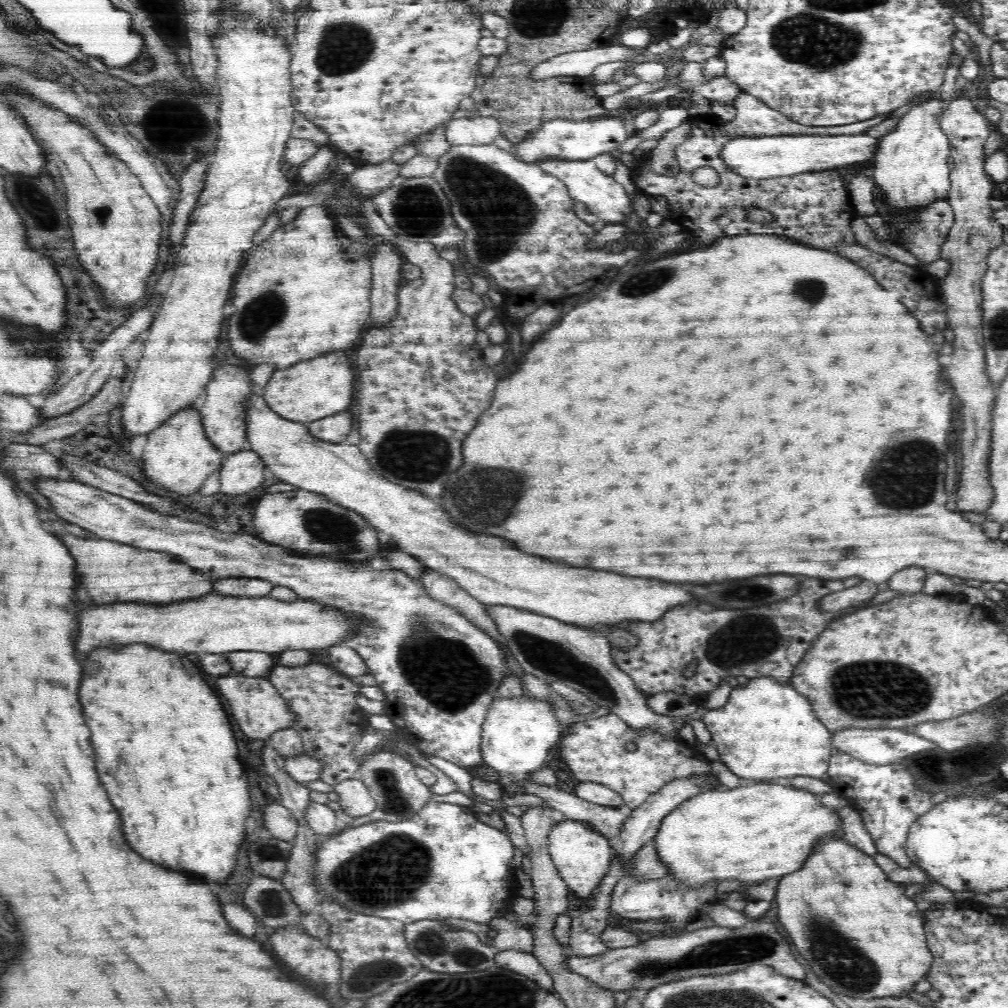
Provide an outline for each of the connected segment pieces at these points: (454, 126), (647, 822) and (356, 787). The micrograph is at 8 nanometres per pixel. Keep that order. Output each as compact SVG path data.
M477 114L473 117L452 118L445 131L451 146L493 144L501 134L500 121Z
M700 774L700 776L688 776L688 778L680 778L680 780L674 780L666 786L660 788L660 790L654 794L651 794L646 802L643 802L639 807L631 810L629 817L624 821L622 830L619 834L619 840L615 840L611 849L613 850L613 856L620 858L622 863L632 864L634 856L638 854L638 851L647 842L654 839L658 834L658 828L662 824L662 819L668 816L675 808L678 808L685 800L700 794L701 792L710 791L714 785L717 785L720 781L717 780L712 774Z
M348 778L334 786L339 796L339 804L348 816L357 817L376 810L376 801L368 787L357 778Z

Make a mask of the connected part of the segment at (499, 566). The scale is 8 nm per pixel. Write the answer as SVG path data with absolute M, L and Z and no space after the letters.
M252 394L244 404L244 412L248 448L262 457L266 468L280 481L324 495L360 513L368 527L389 534L397 549L415 556L441 576L453 578L482 604L518 608L580 627L620 625L624 620L653 622L674 606L696 604L692 594L678 584L554 564L528 556L506 540L470 534L450 520L437 500L380 476L359 445L331 443L312 436L307 424L276 414L263 396Z

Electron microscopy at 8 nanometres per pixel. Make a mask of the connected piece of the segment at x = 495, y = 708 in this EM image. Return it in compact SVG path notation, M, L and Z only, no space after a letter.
M496 696L488 709L481 734L481 753L487 766L501 774L521 776L541 769L548 760L548 751L561 740L561 724L552 704L542 699Z

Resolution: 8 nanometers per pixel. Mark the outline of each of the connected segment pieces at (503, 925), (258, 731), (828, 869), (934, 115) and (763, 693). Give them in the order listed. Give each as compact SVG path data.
M503 916L493 918L489 926L497 932L496 936L490 940L497 951L514 949L533 952L533 934L530 926L523 928L514 921L504 919Z
M224 676L218 680L218 692L226 698L233 720L244 734L250 738L266 741L273 732L282 728L293 728L296 713L288 707L288 701L280 696L278 689L268 678L248 678L246 676Z
M841 833L824 836L820 842L816 842L812 854L808 856L800 870L780 877L775 899L776 904L778 904L780 924L784 926L790 938L792 938L792 944L796 946L796 951L810 964L812 972L826 986L830 986L838 994L843 994L850 998L861 998L862 1000L876 1000L876 998L890 998L890 996L908 996L910 990L913 990L914 984L920 982L922 978L924 979L926 972L930 970L934 955L932 955L927 945L922 912L916 907L917 898L910 898L904 895L904 888L900 884L888 880L884 871L876 864L873 856L865 854L853 845L848 844Z
M932 91L930 97L920 105L915 105L905 113L898 127L879 140L876 148L874 171L872 179L882 190L882 199L884 199L884 208L887 211L891 208L893 212L901 212L901 216L910 214L910 210L920 210L926 208L928 204L934 204L938 200L947 200L951 192L951 161L950 161L950 141L940 129L939 116L947 107L945 101L940 98L938 92Z
M768 677L750 679L746 686L734 684L726 704L718 709L708 710L701 721L712 735L712 743L718 749L719 760L738 778L751 782L774 782L796 776L826 778L833 747L831 732L816 718L811 702L796 692L790 684L782 685Z

